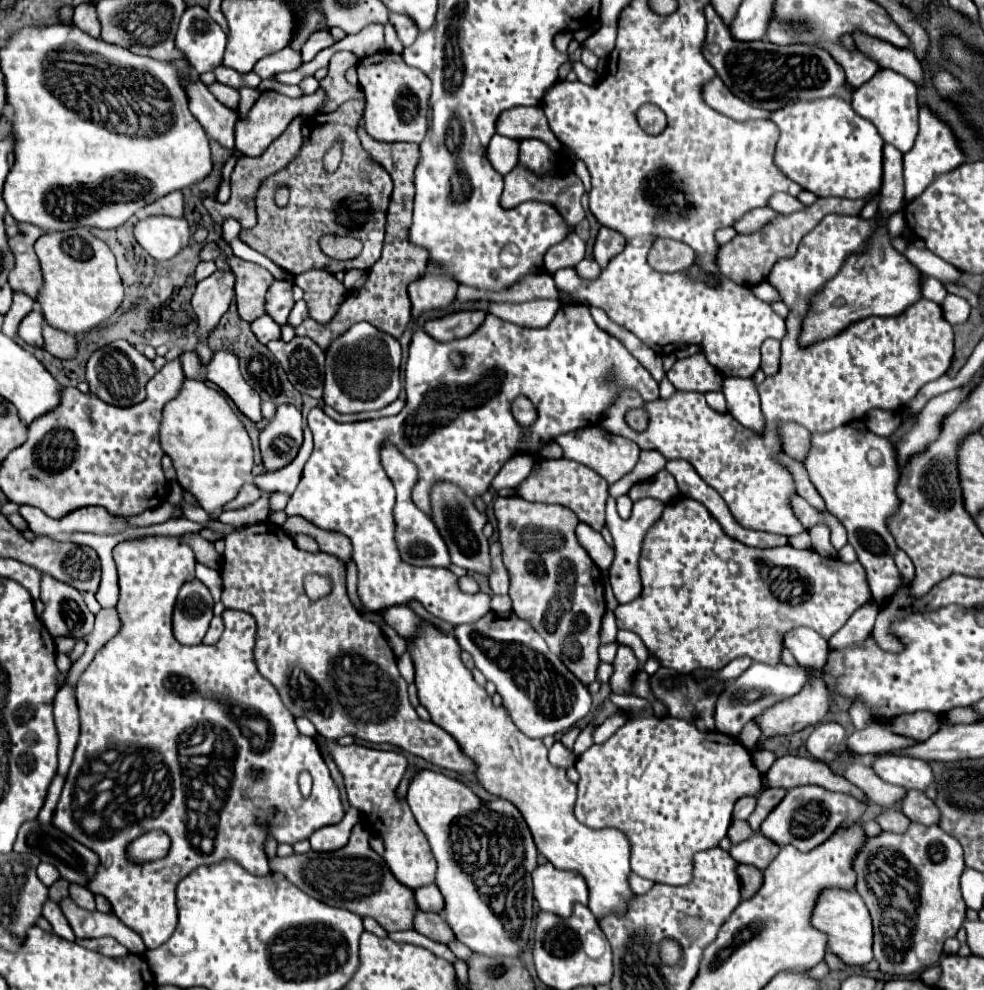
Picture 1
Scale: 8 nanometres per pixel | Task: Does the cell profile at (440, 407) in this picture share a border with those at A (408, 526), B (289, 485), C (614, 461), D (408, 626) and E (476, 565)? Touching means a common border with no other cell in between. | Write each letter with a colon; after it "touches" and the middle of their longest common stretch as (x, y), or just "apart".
A: touches (396, 540)
B: touches (308, 457)
C: touches (577, 429)
D: touches (391, 605)
E: touches (453, 485)

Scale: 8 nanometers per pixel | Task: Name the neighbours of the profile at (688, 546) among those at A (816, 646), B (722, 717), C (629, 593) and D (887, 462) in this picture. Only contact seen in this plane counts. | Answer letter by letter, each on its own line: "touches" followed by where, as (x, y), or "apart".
A: touches (807, 627)
B: touches (767, 664)
C: touches (640, 558)
D: touches (866, 577)

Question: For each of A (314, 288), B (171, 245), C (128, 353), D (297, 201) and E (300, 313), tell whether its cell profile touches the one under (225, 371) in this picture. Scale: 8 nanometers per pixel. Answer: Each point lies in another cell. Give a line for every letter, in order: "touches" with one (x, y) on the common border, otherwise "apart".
A: apart
B: apart
C: apart
D: apart
E: apart

